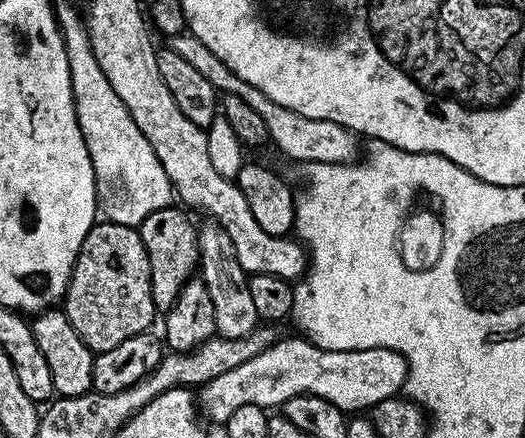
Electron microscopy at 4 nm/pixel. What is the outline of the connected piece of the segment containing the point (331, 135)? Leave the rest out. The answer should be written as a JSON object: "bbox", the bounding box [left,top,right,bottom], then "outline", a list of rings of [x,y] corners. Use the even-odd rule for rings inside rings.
{"bbox":[167,31,359,166],"outline":[[[186,31],[178,37],[168,38],[167,45],[179,55],[183,55],[183,59],[191,63],[191,67],[198,69],[206,77],[207,83],[214,85],[222,94],[239,95],[239,99],[243,99],[247,107],[255,110],[263,118],[263,123],[267,123],[272,148],[277,148],[283,156],[290,157],[293,161],[301,161],[302,166],[311,163],[347,165],[358,160],[357,141],[359,142],[359,137],[352,129],[343,127],[339,123],[331,123],[331,119],[311,119],[307,115],[299,115],[299,111],[291,111],[291,107],[283,107],[275,103],[275,99],[263,95],[259,87],[251,87],[247,79],[239,79],[239,75],[235,75],[235,71],[231,71],[227,63],[223,63],[223,59],[219,59],[219,55],[215,55],[215,51],[207,47],[207,43],[203,43],[203,39]]]}

